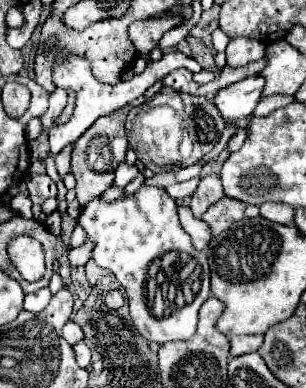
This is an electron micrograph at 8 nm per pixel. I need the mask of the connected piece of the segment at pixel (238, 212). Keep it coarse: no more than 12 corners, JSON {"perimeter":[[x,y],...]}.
{"perimeter":[[222,197],[202,219],[220,235],[244,217],[246,203]]}

